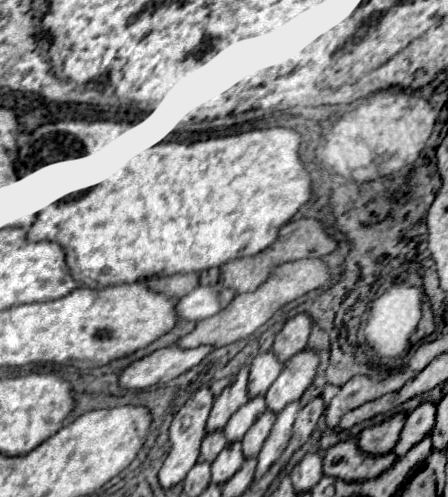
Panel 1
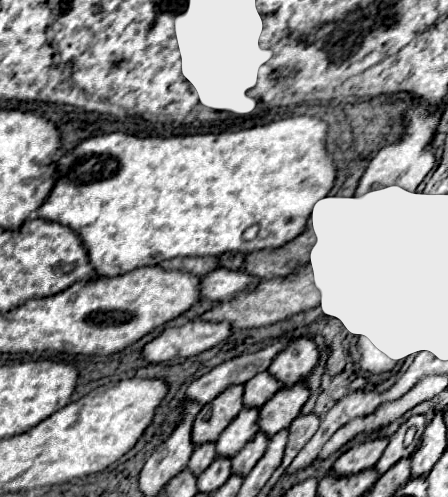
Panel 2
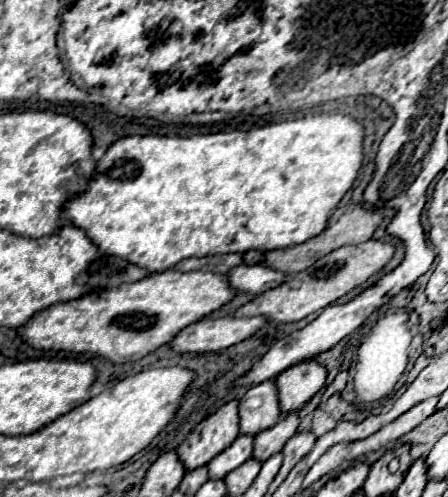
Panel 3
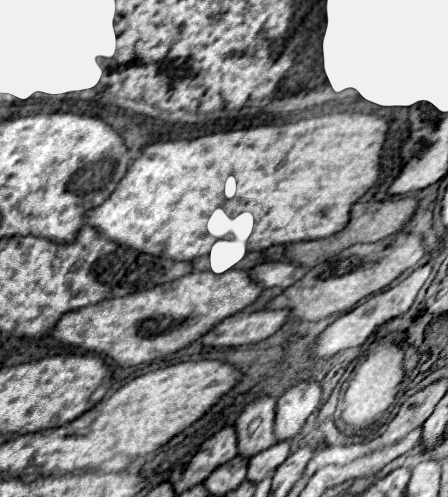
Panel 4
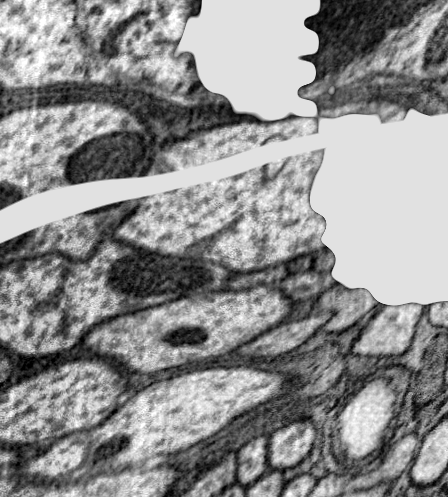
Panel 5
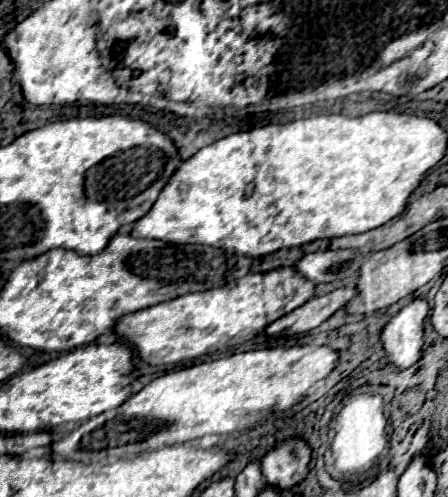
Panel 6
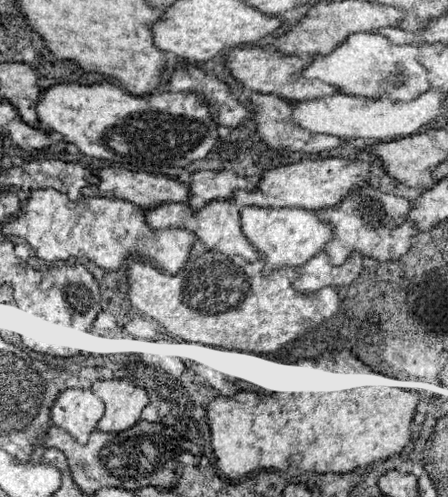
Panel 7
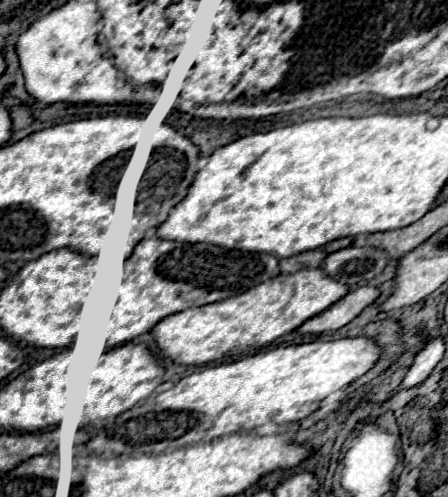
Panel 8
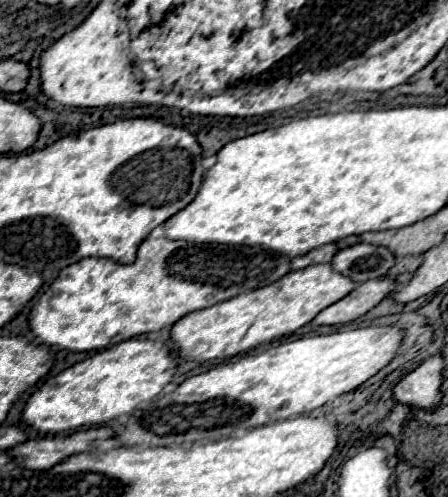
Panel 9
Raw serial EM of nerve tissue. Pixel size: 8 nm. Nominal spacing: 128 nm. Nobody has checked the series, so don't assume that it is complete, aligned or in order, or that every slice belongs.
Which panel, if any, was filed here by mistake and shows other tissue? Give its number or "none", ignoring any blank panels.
7

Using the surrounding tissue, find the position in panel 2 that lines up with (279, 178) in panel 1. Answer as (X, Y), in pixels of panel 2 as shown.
(278, 176)

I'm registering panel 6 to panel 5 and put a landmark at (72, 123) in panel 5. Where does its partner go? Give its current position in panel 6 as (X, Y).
(76, 138)

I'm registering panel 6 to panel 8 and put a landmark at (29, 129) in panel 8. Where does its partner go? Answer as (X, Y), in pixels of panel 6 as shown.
(39, 132)

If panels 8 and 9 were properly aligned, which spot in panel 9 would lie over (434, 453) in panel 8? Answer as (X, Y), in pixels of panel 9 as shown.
(424, 450)

